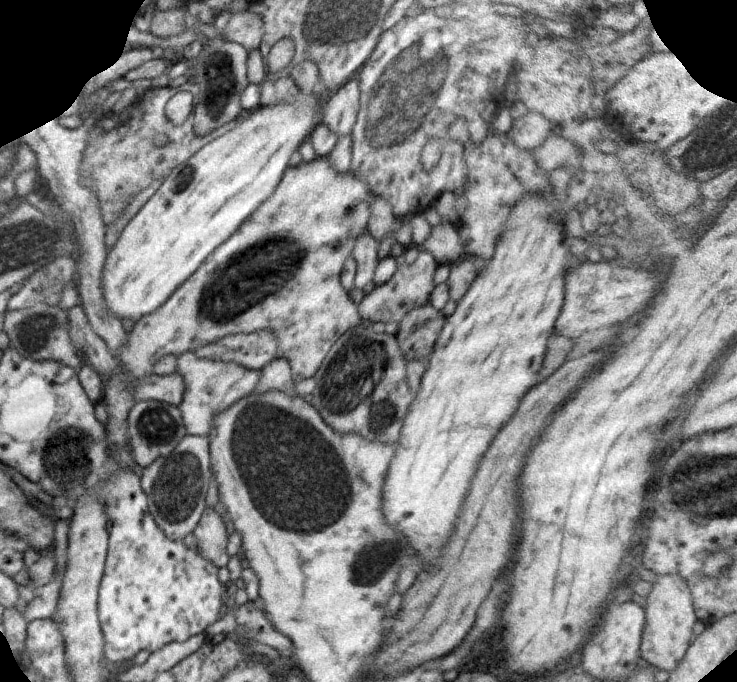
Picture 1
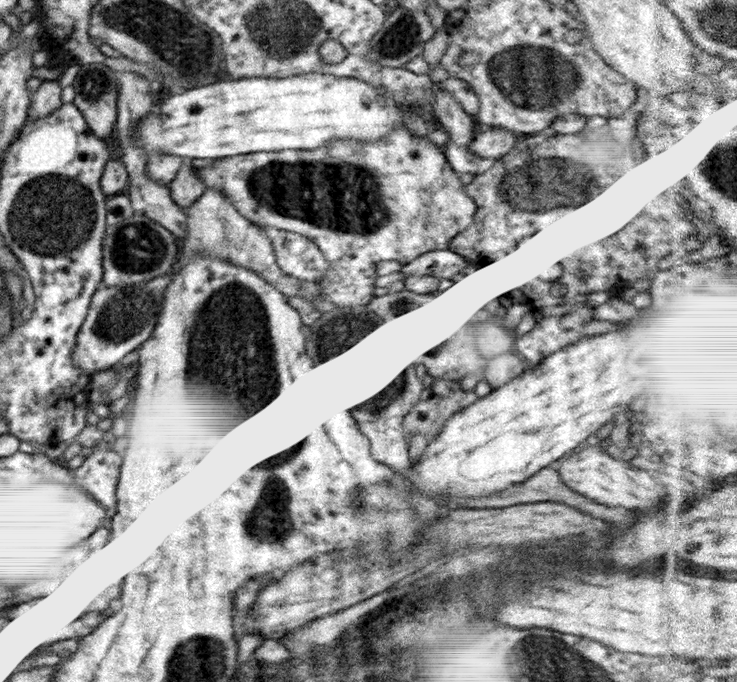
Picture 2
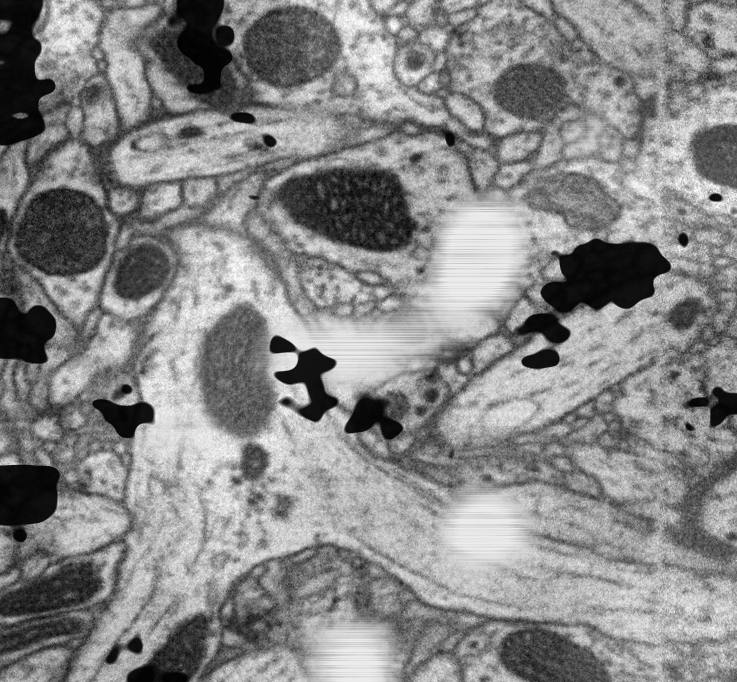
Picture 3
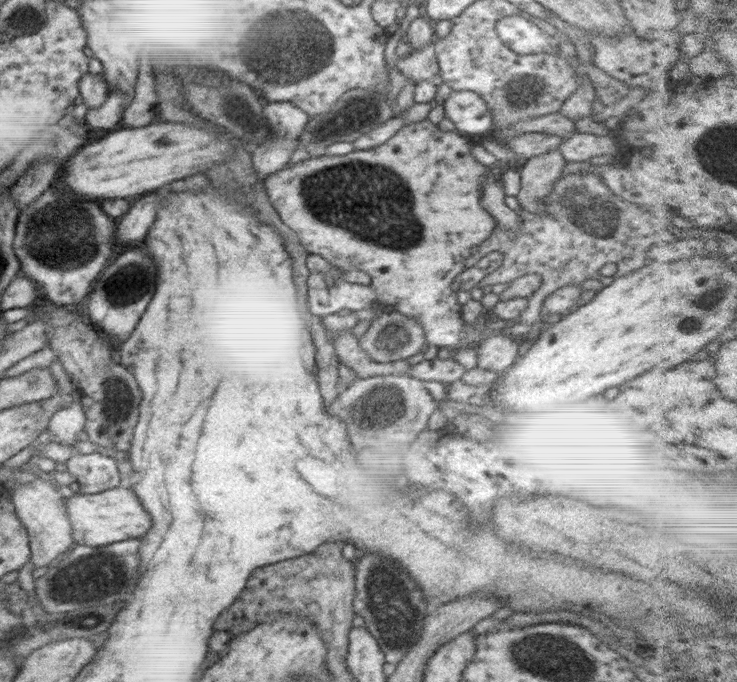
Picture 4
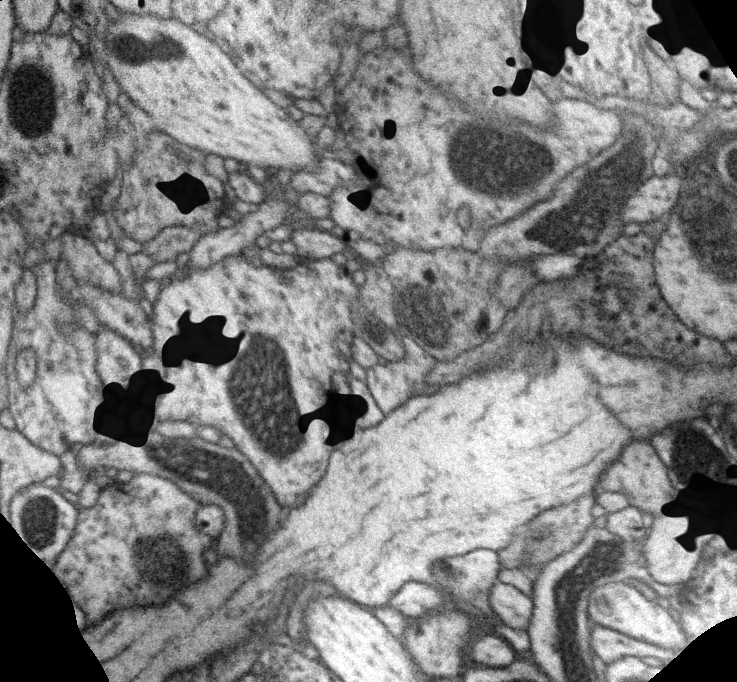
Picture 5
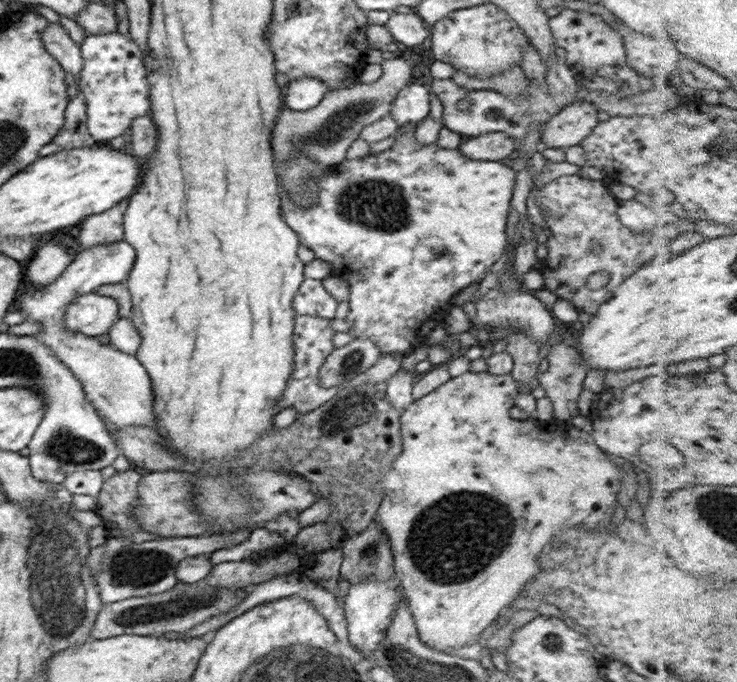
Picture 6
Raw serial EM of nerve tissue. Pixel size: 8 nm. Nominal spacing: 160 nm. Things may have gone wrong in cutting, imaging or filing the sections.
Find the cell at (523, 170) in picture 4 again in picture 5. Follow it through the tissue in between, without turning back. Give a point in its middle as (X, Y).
(171, 240)

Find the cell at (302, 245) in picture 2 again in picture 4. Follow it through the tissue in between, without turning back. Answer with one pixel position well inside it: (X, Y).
(328, 292)

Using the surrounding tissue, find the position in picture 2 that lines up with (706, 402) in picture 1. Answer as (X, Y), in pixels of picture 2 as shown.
(602, 609)

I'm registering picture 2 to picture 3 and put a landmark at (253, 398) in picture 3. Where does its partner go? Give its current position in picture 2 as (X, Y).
(241, 382)

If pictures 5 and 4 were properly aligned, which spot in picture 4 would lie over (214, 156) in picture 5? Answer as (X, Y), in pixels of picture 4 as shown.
(593, 297)

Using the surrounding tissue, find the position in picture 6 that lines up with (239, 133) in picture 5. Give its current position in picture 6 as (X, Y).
(602, 333)

